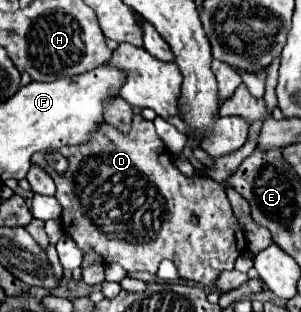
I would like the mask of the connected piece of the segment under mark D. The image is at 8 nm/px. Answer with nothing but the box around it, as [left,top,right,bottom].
[33,114,247,286]

